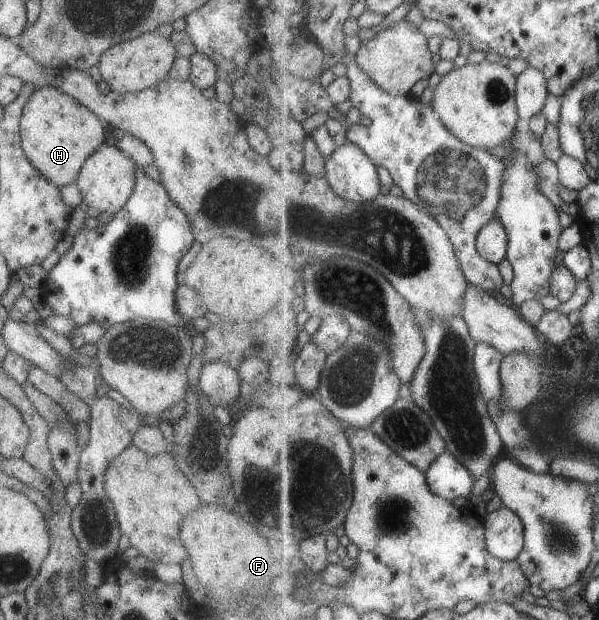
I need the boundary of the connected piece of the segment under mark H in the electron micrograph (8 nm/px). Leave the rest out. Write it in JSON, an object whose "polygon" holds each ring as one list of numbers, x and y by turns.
{"polygon":[[55,87,35,89,20,115,19,141,31,166,57,188,76,181,83,161,105,140,105,124,77,99]]}

